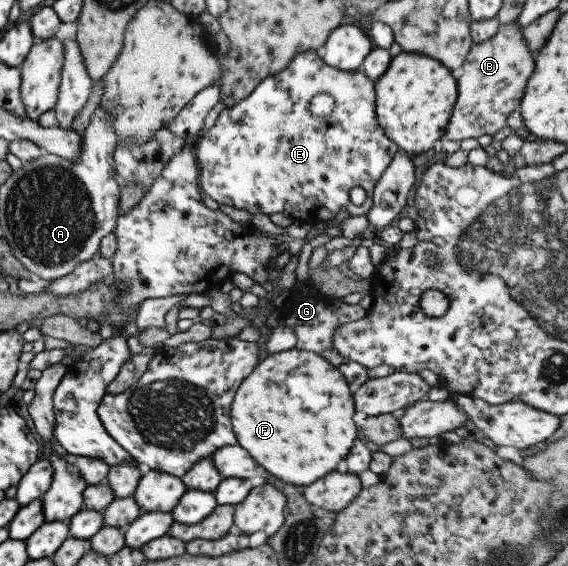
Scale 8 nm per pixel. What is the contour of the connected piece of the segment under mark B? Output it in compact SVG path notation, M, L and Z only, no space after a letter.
M515 23L499 24L497 32L479 44L469 46L463 60L462 74L456 80L457 96L444 134L447 139L460 141L492 135L506 126L507 114L519 106L527 80L534 70L535 54L523 44L521 26Z

